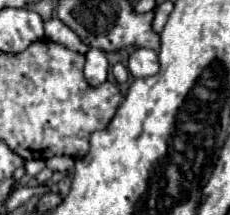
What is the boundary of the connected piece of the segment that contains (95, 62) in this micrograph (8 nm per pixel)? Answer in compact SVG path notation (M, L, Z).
M89 49L85 53L85 79L91 85L105 82L109 73L109 62L101 49Z

